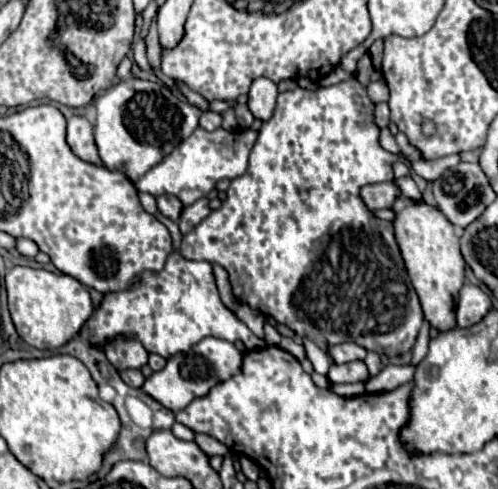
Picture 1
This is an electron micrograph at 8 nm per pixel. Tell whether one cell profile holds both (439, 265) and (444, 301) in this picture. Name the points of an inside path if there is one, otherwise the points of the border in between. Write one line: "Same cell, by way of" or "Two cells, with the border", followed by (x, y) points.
Same cell, by way of (441, 283)

